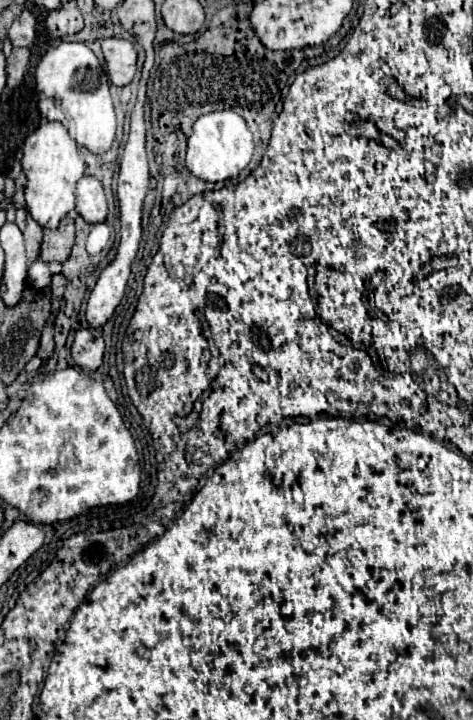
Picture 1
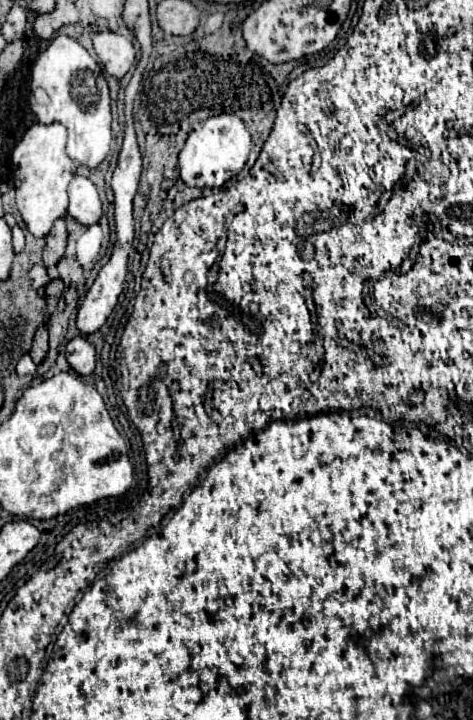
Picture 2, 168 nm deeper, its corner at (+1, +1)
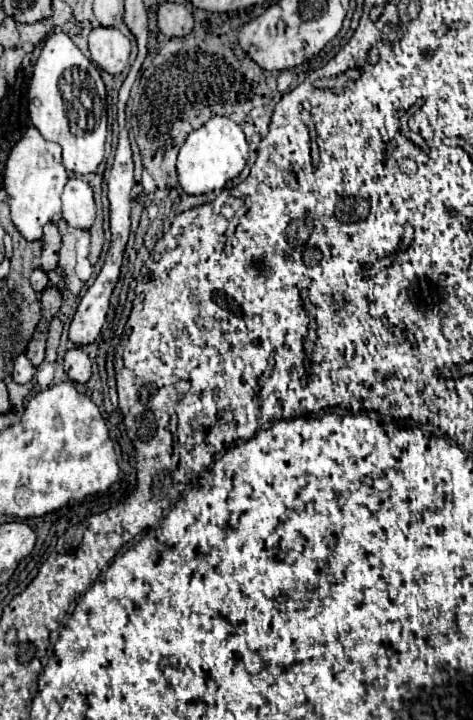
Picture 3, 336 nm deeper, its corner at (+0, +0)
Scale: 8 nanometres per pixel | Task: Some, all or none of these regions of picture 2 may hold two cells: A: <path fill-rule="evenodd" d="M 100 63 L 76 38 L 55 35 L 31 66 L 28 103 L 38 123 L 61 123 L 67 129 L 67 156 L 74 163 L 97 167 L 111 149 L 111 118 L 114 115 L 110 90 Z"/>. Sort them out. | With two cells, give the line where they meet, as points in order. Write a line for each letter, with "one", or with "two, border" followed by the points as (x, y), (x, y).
A: one

